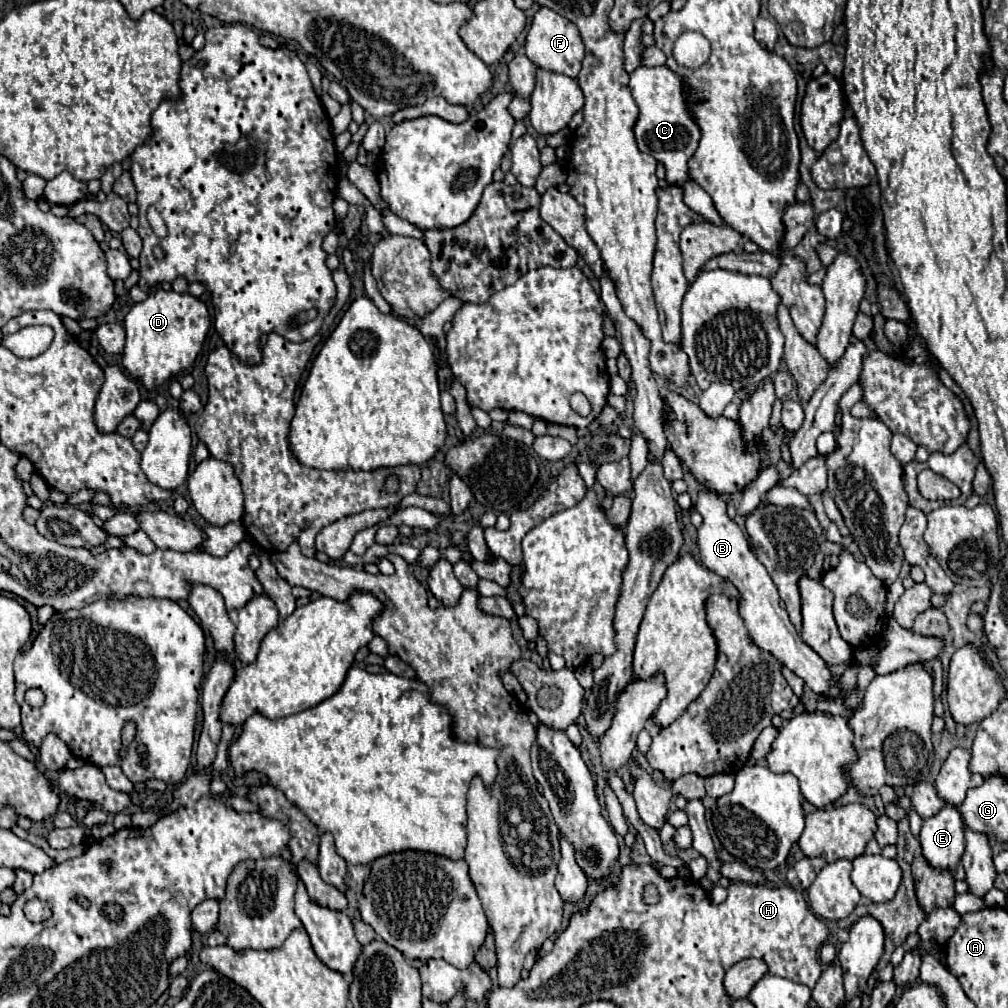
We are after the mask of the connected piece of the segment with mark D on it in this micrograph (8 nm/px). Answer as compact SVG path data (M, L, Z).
M158 290L144 302L130 306L126 314L126 348L122 352L122 366L130 376L138 378L146 390L154 390L196 360L208 328L210 314L204 302L190 294Z

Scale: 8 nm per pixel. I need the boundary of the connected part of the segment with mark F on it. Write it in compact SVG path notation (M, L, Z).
M540 8L536 12L532 26L528 30L526 42L524 42L524 52L536 66L540 66L544 70L554 70L554 72L566 74L570 78L578 78L582 60L584 60L584 44L582 44L578 28L570 20L566 20L564 16L556 14L550 8Z

